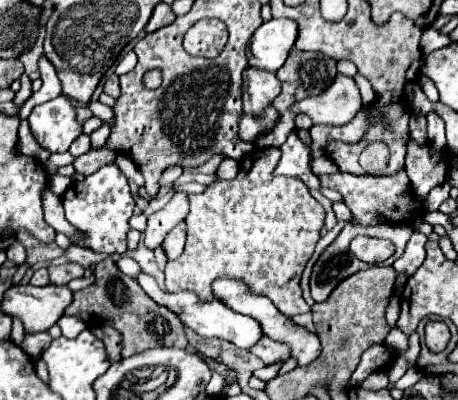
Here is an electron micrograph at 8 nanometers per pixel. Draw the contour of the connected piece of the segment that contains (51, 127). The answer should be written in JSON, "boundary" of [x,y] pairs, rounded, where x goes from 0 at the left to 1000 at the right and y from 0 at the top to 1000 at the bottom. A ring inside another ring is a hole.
{"boundary":[[[124,240],[98,260],[85,260],[63,285],[63,315],[85,360],[111,380],[146,380],[155,355],[177,335],[177,305],[164,295],[164,275],[142,240]]]}

